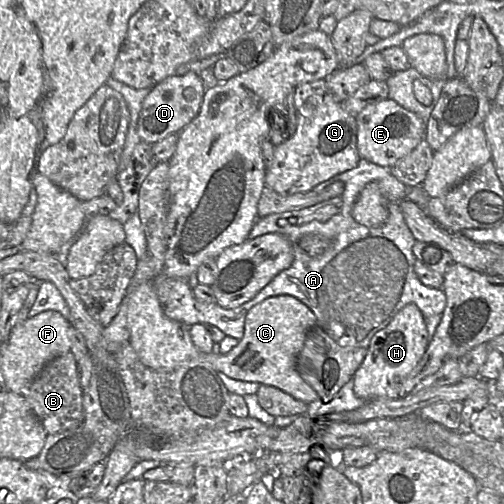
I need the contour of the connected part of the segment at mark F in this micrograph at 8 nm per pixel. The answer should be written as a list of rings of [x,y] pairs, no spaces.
[[[47,310],[17,323],[12,328],[9,339],[3,343],[1,351],[1,369],[7,392],[24,394],[50,360],[70,351],[69,327],[68,320],[59,312]]]

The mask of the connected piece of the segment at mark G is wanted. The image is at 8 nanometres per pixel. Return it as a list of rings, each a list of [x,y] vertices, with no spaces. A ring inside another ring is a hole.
[[[326,93],[307,100],[308,115],[297,112],[295,133],[274,148],[271,167],[266,169],[265,185],[280,195],[310,192],[318,184],[355,168],[361,159],[357,149],[356,115],[348,113],[342,103]]]

